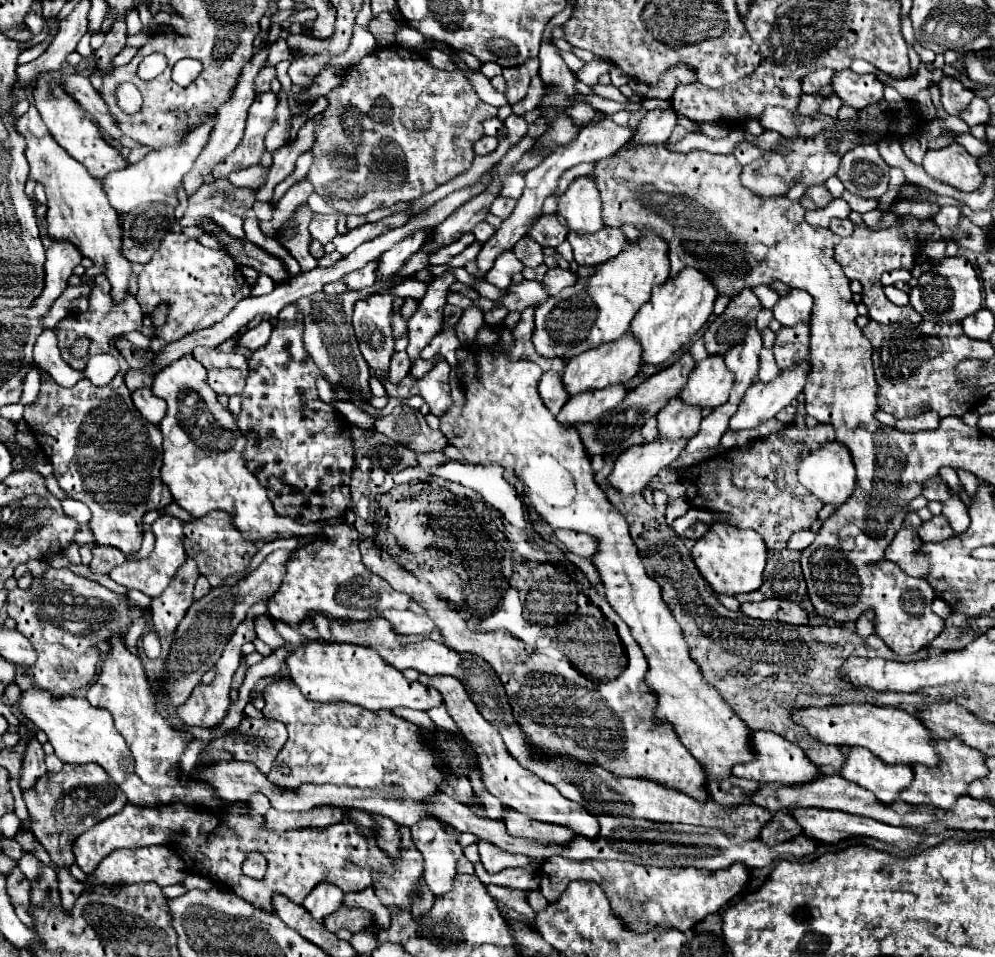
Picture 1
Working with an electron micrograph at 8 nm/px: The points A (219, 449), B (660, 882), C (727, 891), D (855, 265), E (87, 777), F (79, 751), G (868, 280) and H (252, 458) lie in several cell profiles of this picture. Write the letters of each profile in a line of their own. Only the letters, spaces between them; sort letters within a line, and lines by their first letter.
A
B C
D G
E
F
H

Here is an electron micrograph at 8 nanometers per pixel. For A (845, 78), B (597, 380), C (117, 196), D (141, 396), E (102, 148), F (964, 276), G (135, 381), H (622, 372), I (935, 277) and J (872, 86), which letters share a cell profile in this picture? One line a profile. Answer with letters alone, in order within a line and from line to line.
A J
B H
C
D
E
F I
G

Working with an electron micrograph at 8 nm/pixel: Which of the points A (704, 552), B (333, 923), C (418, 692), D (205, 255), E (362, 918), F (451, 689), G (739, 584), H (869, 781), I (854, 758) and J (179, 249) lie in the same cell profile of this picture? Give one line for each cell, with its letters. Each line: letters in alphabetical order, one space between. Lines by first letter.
A G
B E
C
D J
F
H I

